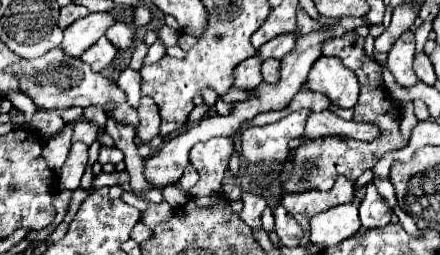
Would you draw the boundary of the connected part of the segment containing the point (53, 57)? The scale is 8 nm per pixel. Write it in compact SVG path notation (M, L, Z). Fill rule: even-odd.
M60 46L54 48L54 52L48 52L36 60L24 60L24 64L20 64L20 72L24 72L24 76L20 76L22 92L28 94L40 110L64 110L72 106L82 106L82 108L100 106L104 108L106 114L112 116L112 120L130 124L134 128L140 126L136 108L128 104L126 94L124 90L120 90L116 80L92 72L88 64L84 64L80 58L68 60L68 56L62 54ZM108 106L110 106L110 112L108 112Z

